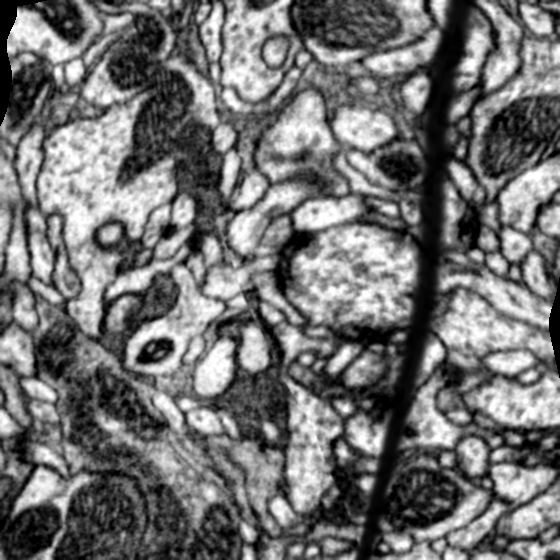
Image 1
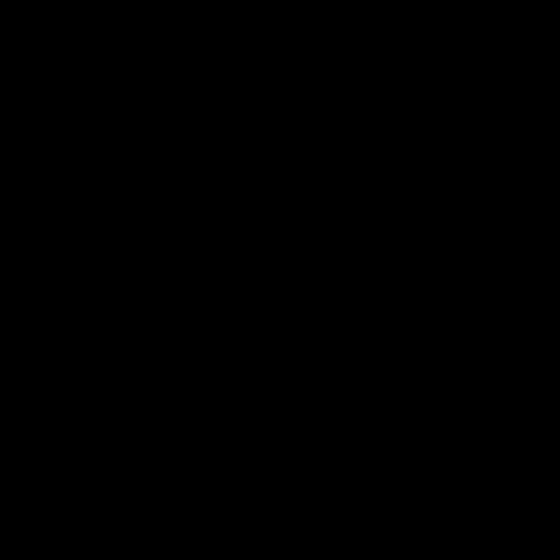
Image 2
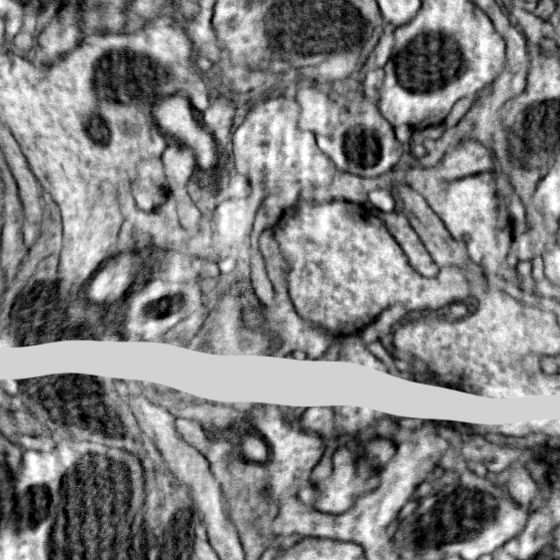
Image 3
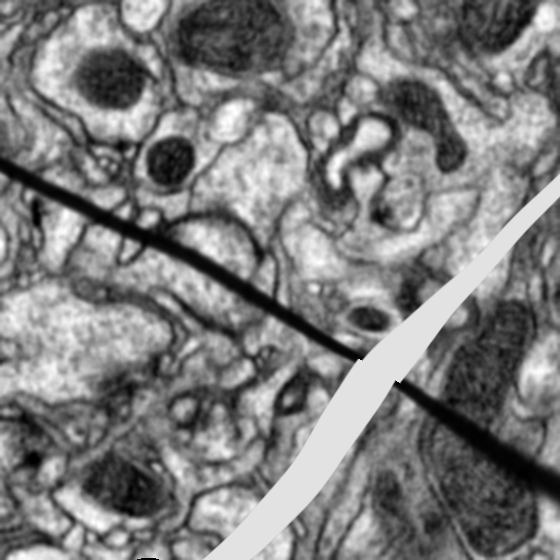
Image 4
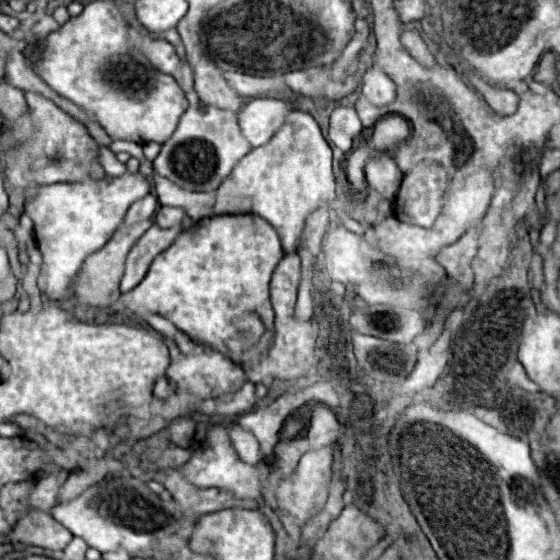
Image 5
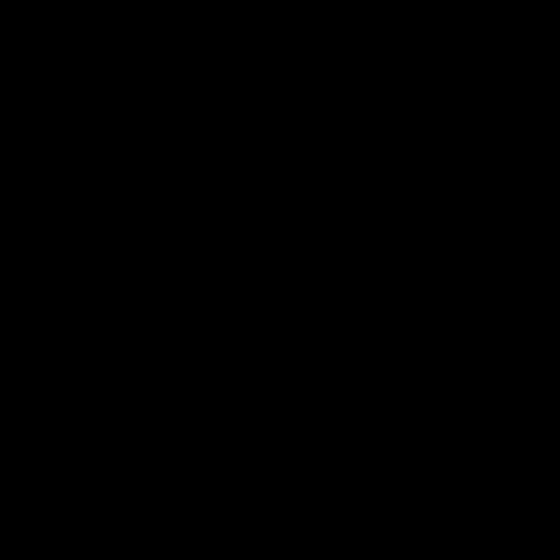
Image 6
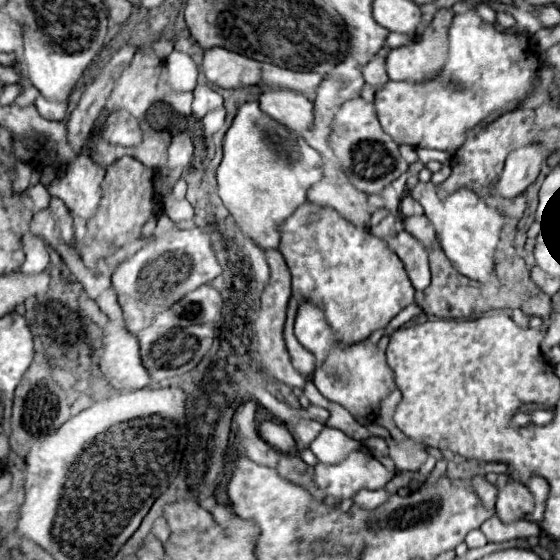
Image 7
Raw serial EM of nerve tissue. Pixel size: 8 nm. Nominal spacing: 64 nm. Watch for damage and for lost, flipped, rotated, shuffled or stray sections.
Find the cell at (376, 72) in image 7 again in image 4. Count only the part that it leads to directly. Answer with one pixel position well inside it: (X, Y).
(164, 86)

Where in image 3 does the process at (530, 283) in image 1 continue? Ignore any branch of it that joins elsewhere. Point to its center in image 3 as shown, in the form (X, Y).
(559, 263)

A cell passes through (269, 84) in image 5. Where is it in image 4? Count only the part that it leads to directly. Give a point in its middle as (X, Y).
(205, 79)

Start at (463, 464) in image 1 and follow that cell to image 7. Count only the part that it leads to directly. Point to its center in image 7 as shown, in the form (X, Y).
(515, 500)

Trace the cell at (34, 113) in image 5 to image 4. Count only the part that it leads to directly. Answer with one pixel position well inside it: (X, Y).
(46, 144)

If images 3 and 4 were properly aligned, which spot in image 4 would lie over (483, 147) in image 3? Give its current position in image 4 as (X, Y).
(47, 167)

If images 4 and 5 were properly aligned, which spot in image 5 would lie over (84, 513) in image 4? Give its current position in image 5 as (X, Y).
(84, 529)

